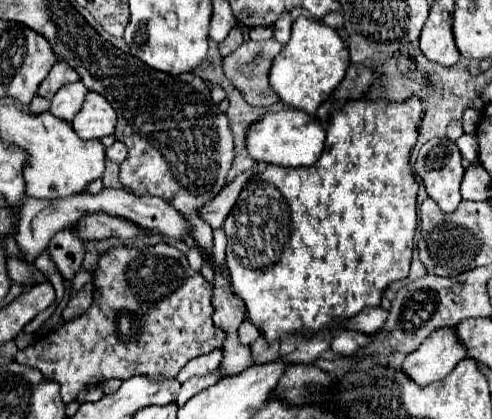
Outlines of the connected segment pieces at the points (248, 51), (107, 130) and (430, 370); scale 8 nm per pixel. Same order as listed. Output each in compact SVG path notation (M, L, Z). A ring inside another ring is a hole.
M267 39L267 41L245 41L237 51L233 51L231 55L227 55L223 59L223 71L225 77L243 93L245 101L251 107L271 107L275 105L277 93L271 89L269 93L269 67L273 63L273 59L279 55L279 51L283 49L283 45L275 39Z
M89 93L77 117L71 121L75 133L81 139L101 139L115 131L117 115L109 101L105 101L99 93Z
M455 329L433 331L417 351L405 357L399 369L419 387L427 387L433 381L441 381L465 357L467 351L459 343Z

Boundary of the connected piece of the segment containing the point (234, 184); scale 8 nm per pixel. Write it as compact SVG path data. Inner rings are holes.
M245 171L245 173L237 175L231 183L227 183L227 185L223 187L223 191L221 191L209 205L203 207L201 217L205 217L205 221L207 221L213 229L217 229L217 227L221 227L221 225L225 223L229 211L235 207L235 201L237 201L237 197L239 197L241 189L245 187L245 183L247 183L253 175L255 175L255 171Z

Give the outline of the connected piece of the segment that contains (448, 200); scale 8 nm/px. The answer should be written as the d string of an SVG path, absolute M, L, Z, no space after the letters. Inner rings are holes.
M451 139L427 141L415 161L415 173L427 187L429 197L445 213L453 213L461 203L459 185L463 179L461 155Z

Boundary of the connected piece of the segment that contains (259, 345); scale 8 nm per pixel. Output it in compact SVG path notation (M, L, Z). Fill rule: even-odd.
M259 337L257 341L251 343L251 351L257 363L267 363L267 361L275 361L279 357L279 343L267 343L263 337Z

